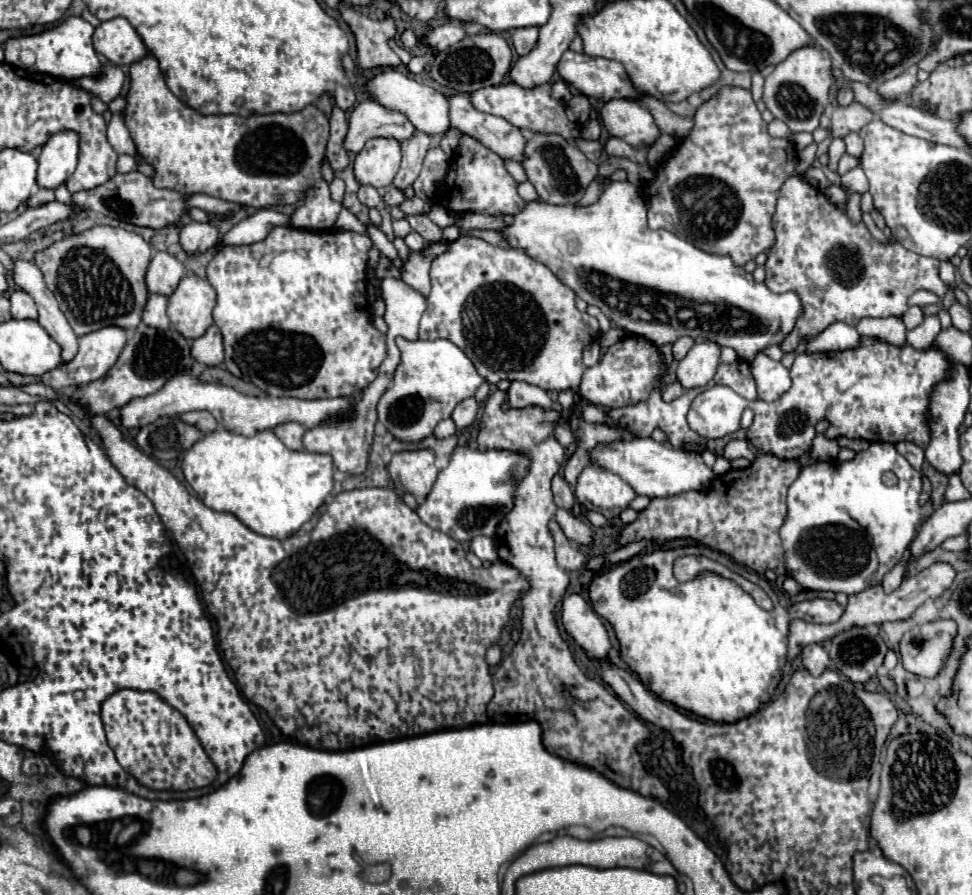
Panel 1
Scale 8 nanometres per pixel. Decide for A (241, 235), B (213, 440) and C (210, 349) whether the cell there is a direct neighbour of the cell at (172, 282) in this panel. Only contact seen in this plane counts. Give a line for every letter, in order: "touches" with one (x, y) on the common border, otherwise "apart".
A: apart
B: apart
C: apart

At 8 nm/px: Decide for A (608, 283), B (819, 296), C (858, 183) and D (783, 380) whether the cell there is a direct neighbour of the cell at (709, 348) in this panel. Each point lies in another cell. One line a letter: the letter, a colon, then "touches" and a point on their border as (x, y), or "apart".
A: touches (710, 340)
B: apart
C: apart
D: apart

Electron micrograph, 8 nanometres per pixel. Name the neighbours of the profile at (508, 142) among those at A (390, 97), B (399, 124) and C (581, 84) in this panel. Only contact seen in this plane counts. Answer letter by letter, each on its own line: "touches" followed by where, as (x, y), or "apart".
A: touches (447, 109)
B: apart
C: apart

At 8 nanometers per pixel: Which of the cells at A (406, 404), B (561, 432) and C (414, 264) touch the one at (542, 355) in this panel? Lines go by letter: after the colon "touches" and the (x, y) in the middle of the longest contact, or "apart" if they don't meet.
A: touches (461, 350)
B: apart
C: touches (430, 268)

